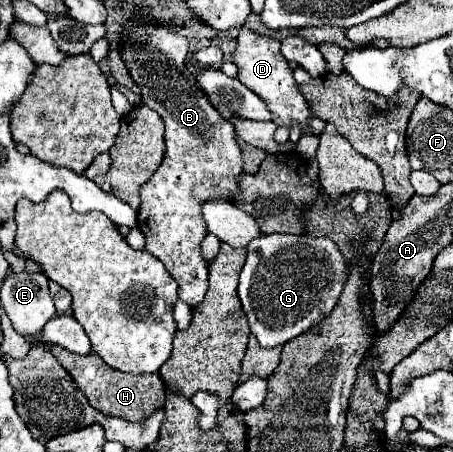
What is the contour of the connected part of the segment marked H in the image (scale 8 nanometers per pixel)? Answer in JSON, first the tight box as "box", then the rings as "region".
{"box":[53,345,165,423],"region":[[[53,345],[53,353],[55,353],[57,361],[67,369],[67,373],[75,379],[75,383],[79,385],[83,395],[89,399],[89,405],[95,407],[97,411],[101,411],[103,415],[121,417],[131,423],[143,423],[157,409],[163,409],[165,385],[159,375],[121,373],[121,371],[105,365],[105,361],[97,353],[77,355],[77,353],[71,353],[59,345]]]}

